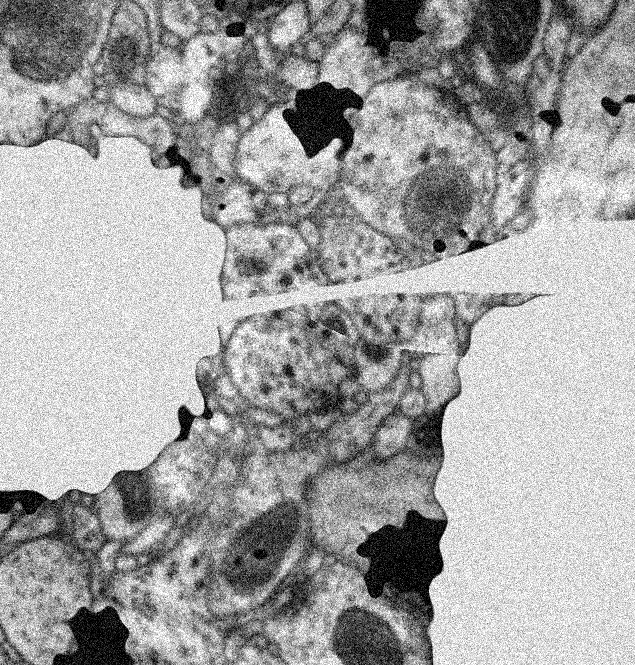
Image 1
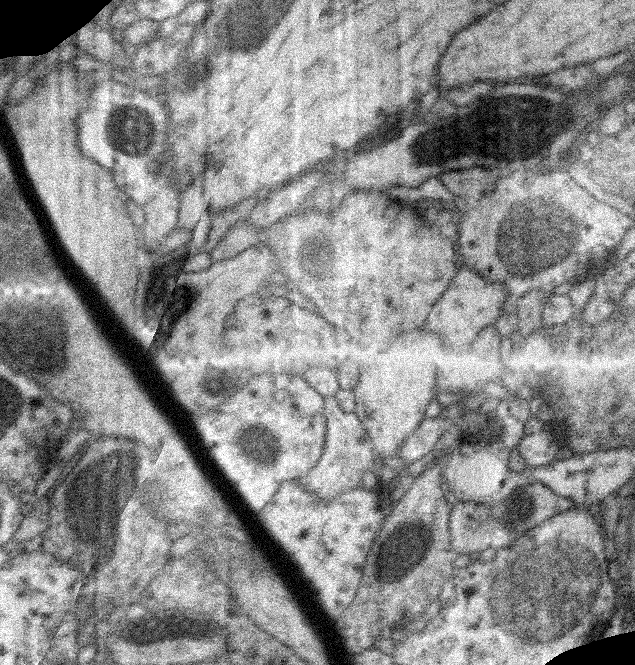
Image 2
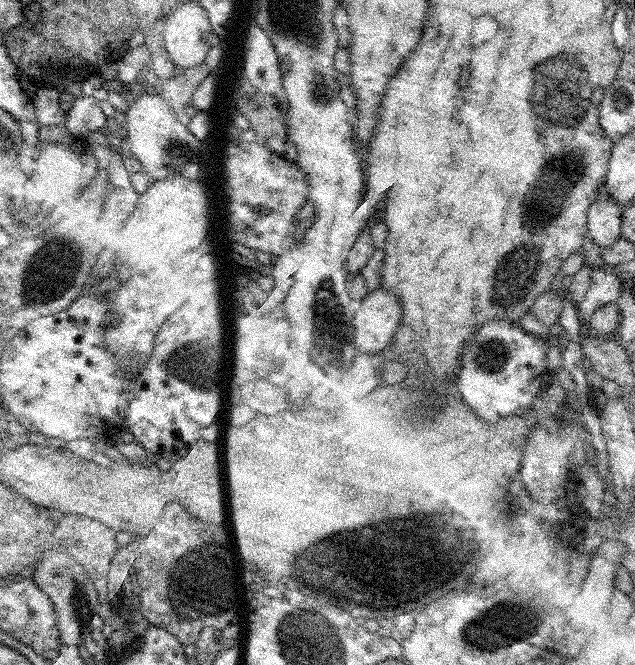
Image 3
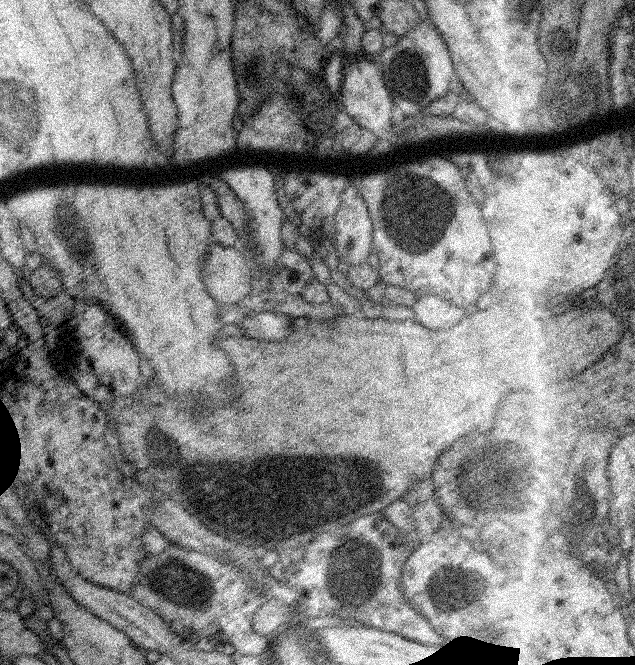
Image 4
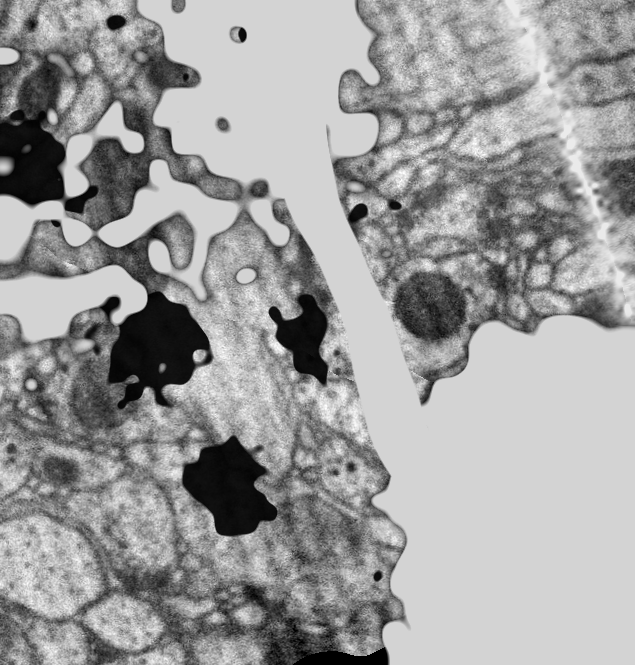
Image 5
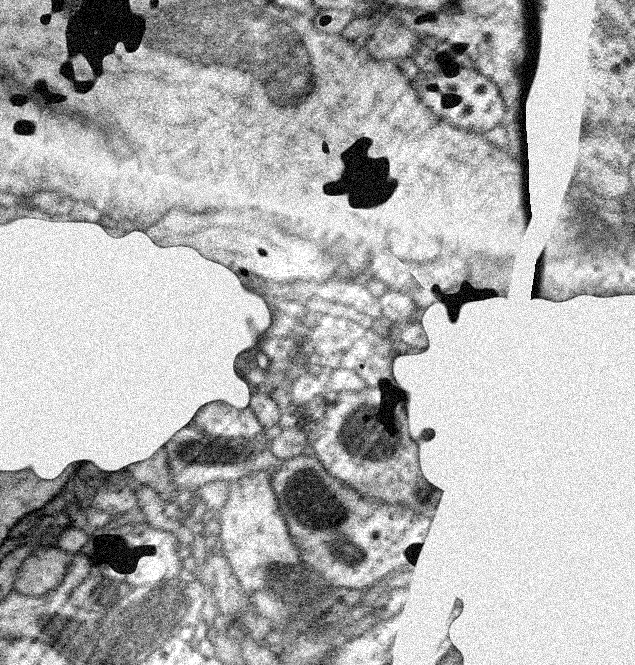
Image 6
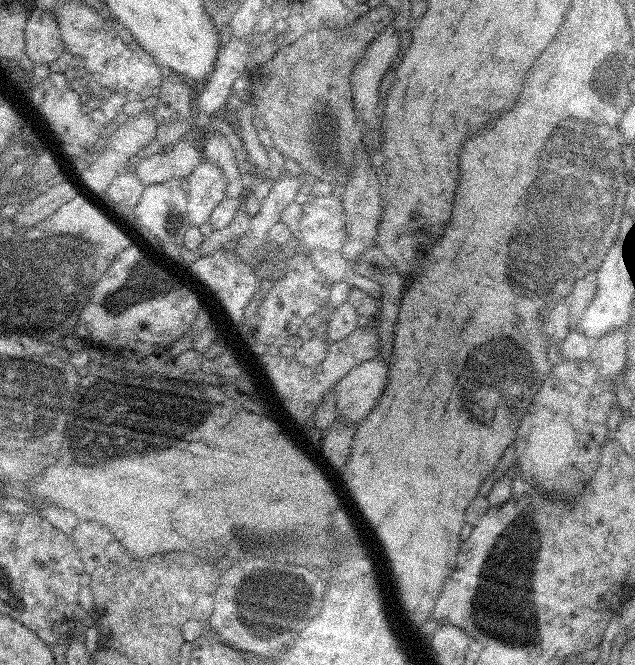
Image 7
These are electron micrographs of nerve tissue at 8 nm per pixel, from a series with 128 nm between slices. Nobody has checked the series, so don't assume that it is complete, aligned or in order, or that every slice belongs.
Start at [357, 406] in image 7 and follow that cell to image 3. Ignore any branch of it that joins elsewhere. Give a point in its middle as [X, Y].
[377, 318]

